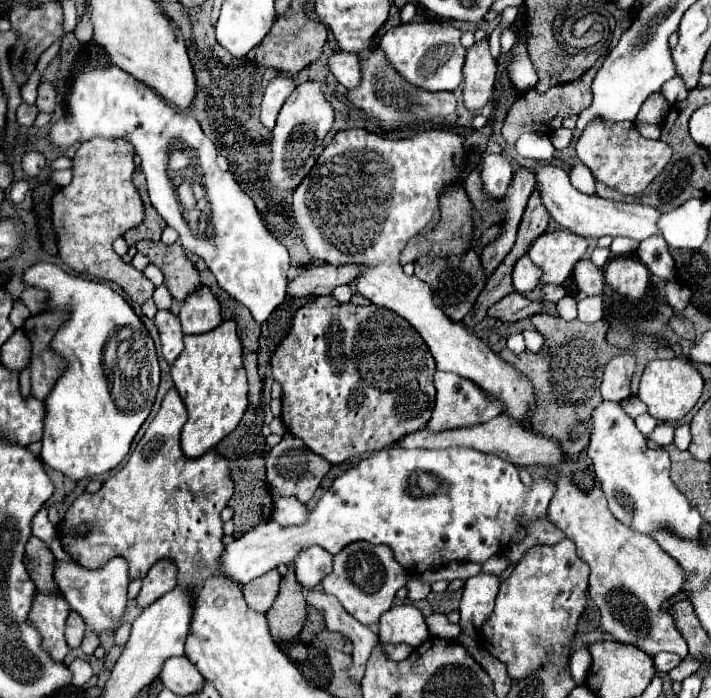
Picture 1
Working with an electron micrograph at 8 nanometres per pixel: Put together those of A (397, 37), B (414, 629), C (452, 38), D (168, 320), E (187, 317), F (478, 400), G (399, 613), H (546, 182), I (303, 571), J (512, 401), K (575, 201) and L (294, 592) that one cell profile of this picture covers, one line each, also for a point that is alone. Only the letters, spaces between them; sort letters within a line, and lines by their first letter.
A C
B G
D
E
F
H K
I
J
L

